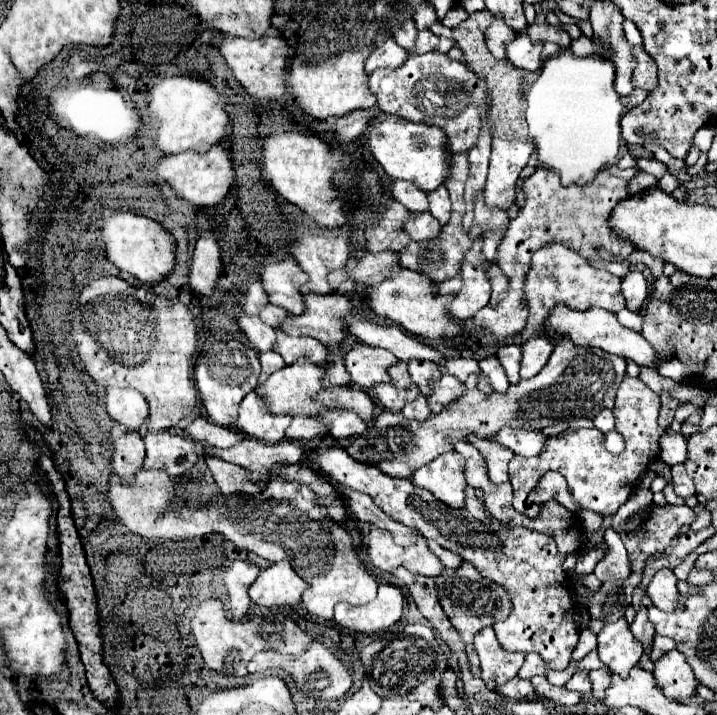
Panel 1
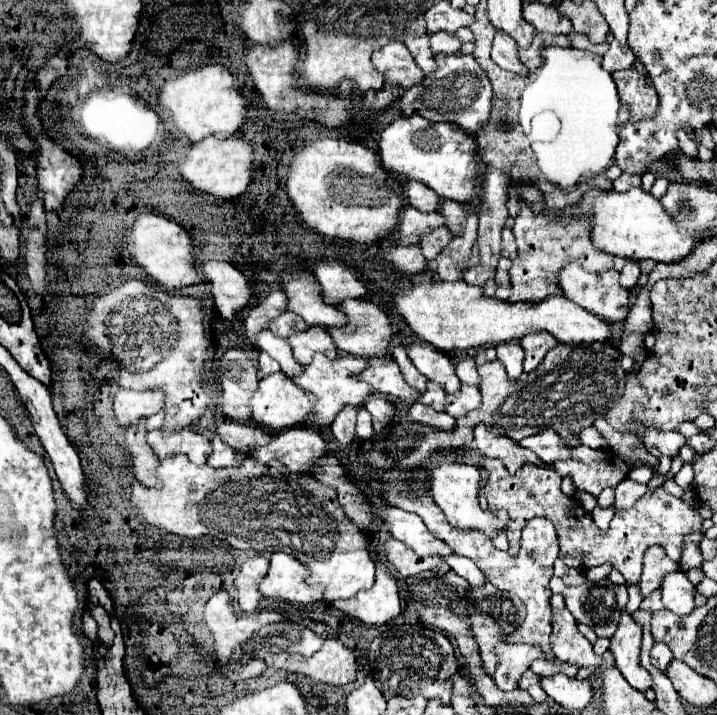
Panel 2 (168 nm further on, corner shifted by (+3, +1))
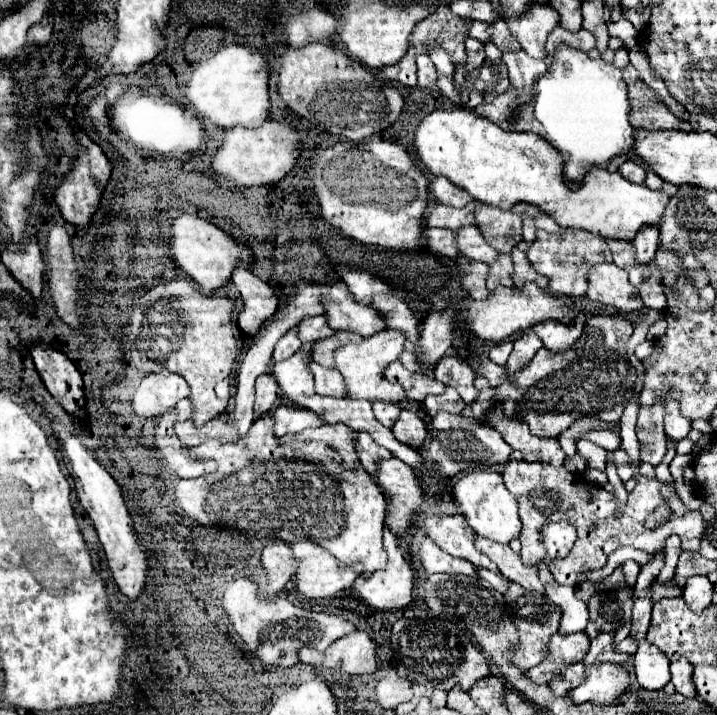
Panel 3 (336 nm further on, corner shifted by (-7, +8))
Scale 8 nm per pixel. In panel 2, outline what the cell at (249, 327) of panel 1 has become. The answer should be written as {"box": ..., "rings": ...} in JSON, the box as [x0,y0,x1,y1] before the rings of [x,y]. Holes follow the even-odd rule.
{"box":[256,331,304,377],"rings":[[[260,331],[256,335],[256,341],[258,341],[258,347],[262,351],[266,351],[268,355],[272,355],[280,363],[282,371],[288,377],[296,377],[296,375],[300,375],[300,371],[304,371],[304,367],[294,361],[292,349],[290,349],[290,345],[288,345],[286,339],[276,337],[272,331]]]}

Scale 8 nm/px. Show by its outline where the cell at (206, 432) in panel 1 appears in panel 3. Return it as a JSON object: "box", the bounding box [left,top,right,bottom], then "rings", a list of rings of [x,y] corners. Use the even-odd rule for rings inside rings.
{"box":[270,406,322,436],"rings":[[[278,406],[270,412],[274,420],[274,436],[284,434],[296,434],[306,428],[322,424],[320,416],[314,416],[314,412],[306,412],[306,408],[290,408],[290,406]]]}

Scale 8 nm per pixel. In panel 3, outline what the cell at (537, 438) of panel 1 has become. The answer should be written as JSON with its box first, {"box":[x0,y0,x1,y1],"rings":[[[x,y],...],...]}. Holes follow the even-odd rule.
{"box":[574,438,606,470],"rings":[[[576,438],[574,442],[576,442],[578,454],[586,458],[588,468],[596,468],[596,470],[604,470],[606,468],[606,450],[604,448],[600,448],[594,442],[584,440],[584,438]]]}

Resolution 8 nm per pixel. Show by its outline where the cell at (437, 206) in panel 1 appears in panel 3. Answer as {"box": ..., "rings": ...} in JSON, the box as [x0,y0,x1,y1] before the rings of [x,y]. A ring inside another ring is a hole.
{"box":[474,202,540,252],"rings":[[[526,202],[514,204],[508,210],[480,204],[474,210],[476,226],[480,228],[484,240],[498,252],[512,252],[514,246],[522,240],[522,218],[536,216],[540,210]]]}

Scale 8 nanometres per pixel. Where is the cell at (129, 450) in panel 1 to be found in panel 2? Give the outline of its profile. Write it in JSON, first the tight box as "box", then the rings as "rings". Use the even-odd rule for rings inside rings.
{"box":[126,419,160,487],"rings":[[[146,419],[140,421],[134,427],[128,427],[126,431],[126,447],[130,451],[130,455],[134,457],[134,475],[140,483],[148,485],[148,487],[158,487],[158,477],[156,477],[156,469],[160,465],[156,453],[152,451],[152,447],[146,441]],[[142,423],[144,423],[144,433],[142,433]]]}

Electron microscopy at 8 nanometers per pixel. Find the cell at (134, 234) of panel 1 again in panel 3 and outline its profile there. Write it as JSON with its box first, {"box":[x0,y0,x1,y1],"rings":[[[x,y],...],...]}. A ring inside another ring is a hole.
{"box":[170,214,252,290],"rings":[[[182,214],[172,220],[170,224],[170,250],[176,260],[176,264],[194,280],[198,282],[204,290],[216,290],[224,286],[230,280],[232,270],[240,262],[252,260],[250,250],[242,248],[234,238],[230,238],[226,232],[216,228],[214,224],[192,216],[192,214]]]}

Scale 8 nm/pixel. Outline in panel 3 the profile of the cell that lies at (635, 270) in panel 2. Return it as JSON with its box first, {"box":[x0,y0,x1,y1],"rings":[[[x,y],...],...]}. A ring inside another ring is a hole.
{"box":[632,228,660,264],"rings":[[[642,228],[642,232],[638,232],[638,236],[632,242],[636,248],[636,264],[650,264],[654,260],[654,254],[660,246],[658,236],[658,228]]]}

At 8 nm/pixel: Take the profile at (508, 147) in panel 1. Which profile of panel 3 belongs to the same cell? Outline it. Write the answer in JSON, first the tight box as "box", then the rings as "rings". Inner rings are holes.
{"box":[486,254,512,286],"rings":[[[500,254],[500,256],[496,258],[496,262],[490,264],[486,282],[488,282],[488,284],[500,282],[500,284],[504,284],[504,286],[512,286],[510,272],[512,272],[512,260],[510,260],[510,256],[508,256],[508,254]]]}

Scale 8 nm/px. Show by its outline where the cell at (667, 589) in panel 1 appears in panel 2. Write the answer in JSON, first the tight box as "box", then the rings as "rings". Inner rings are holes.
{"box":[660,571,696,615],"rings":[[[676,571],[666,575],[660,589],[662,589],[662,603],[666,609],[678,615],[688,615],[694,609],[696,587],[688,581],[684,573]]]}

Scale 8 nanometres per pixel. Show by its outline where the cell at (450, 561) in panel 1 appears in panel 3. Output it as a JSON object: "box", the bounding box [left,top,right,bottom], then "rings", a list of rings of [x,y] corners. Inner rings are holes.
{"box":[476,566,508,594],"rings":[[[478,566],[476,572],[478,572],[480,578],[488,580],[488,582],[490,582],[490,584],[500,592],[500,594],[506,592],[506,588],[508,588],[508,580],[506,580],[500,572],[494,572],[494,570],[488,570],[488,568],[482,568],[482,566]]]}

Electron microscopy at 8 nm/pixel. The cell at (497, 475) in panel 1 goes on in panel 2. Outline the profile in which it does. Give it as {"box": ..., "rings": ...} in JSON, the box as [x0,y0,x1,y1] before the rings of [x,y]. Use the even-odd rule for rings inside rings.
{"box":[472,423,544,473],"rings":[[[482,423],[476,425],[476,429],[474,429],[472,447],[478,449],[480,453],[484,453],[486,457],[502,459],[510,473],[516,473],[516,471],[518,471],[522,465],[526,465],[526,463],[544,467],[544,461],[542,461],[536,453],[520,447],[516,441],[508,439],[506,435],[500,435],[500,433],[490,431],[490,429],[488,429],[486,425],[482,425]]]}

